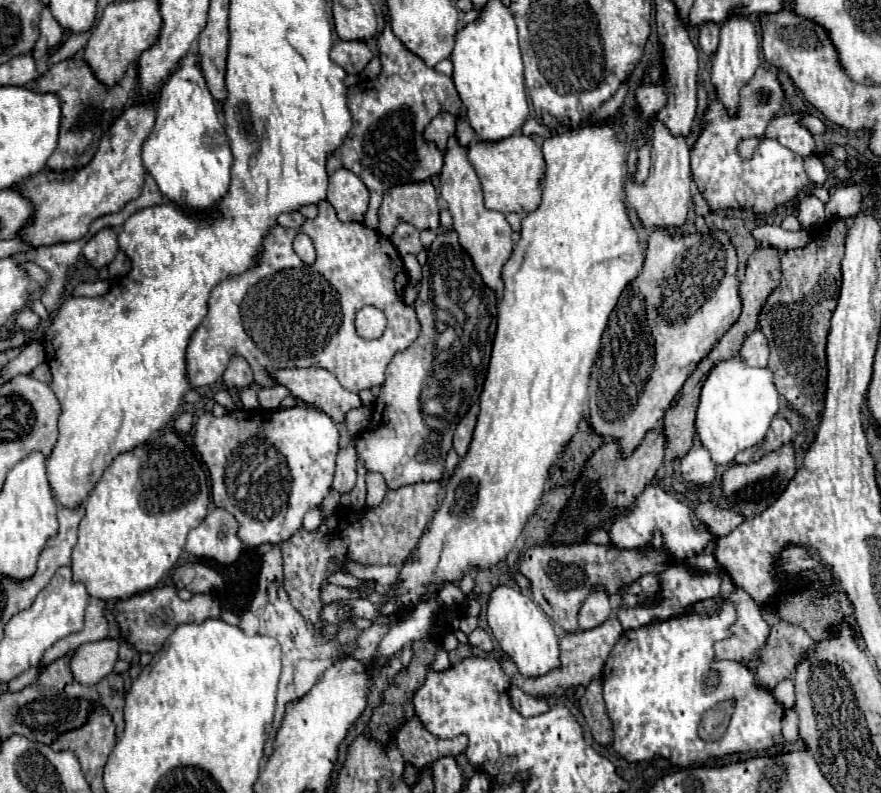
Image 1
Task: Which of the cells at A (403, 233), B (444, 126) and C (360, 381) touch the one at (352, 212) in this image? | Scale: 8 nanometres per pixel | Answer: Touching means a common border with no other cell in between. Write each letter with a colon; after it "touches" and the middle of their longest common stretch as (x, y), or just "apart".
A: apart
B: apart
C: touches (337, 215)

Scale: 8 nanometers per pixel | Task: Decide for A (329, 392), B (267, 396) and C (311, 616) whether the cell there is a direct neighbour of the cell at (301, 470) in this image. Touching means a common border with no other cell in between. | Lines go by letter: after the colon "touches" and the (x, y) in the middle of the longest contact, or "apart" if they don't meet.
A: touches (321, 410)
B: touches (270, 408)
C: touches (290, 536)

